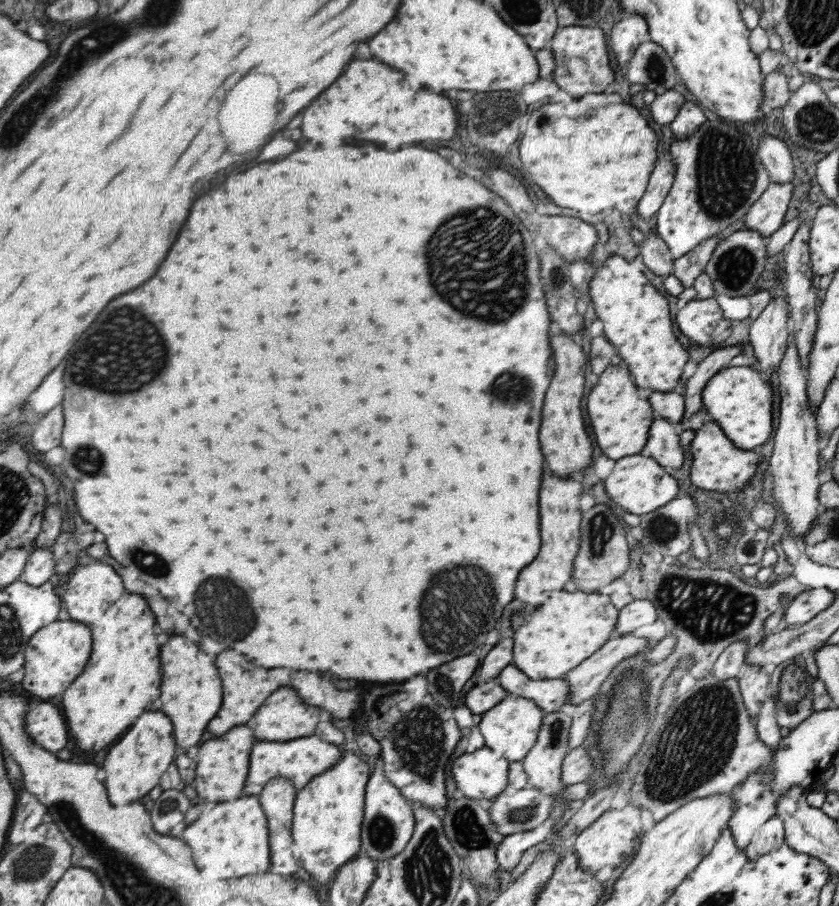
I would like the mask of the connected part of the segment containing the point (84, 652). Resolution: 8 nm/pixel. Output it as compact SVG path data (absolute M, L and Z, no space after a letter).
M72 619L54 621L40 628L30 637L25 650L25 673L21 681L24 691L40 698L64 694L66 688L82 674L84 666L88 664L88 658L92 654L92 642L91 627Z

